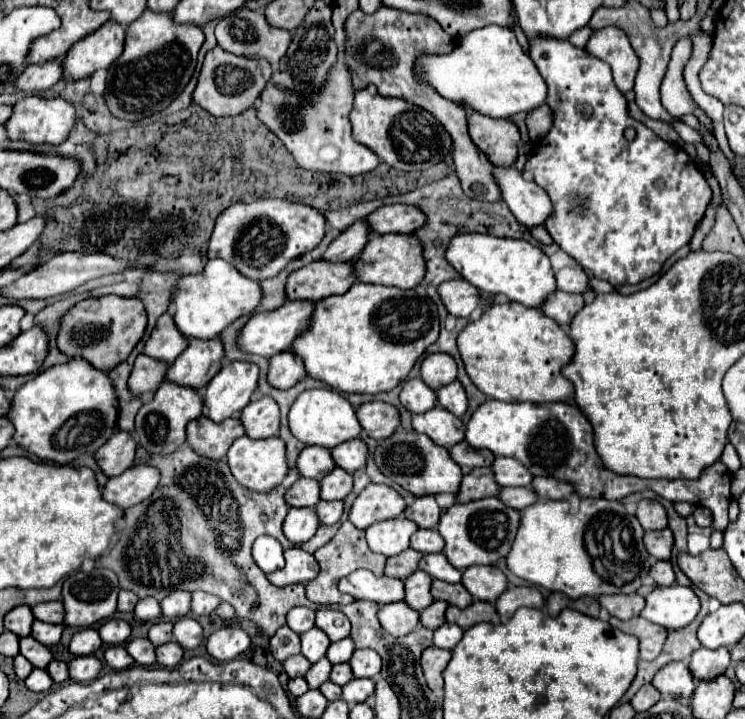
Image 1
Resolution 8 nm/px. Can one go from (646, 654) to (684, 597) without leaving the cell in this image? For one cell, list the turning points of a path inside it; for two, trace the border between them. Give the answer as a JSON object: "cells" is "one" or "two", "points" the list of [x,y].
{"cells":"two","points":[[641,615],[643,618],[649,620],[649,622],[659,624],[659,626],[666,628],[668,631]]}

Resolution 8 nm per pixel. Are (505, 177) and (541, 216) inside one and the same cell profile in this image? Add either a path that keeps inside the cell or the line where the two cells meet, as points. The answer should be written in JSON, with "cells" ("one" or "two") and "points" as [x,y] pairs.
{"cells":"one","points":[[526,194]]}

